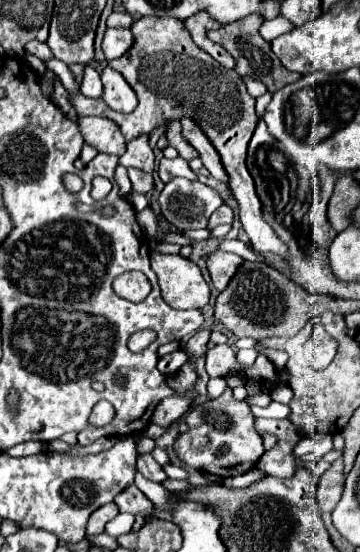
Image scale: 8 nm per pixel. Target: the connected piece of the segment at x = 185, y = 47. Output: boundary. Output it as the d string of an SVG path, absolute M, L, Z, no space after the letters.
M144 16L136 20L130 30L134 34L134 44L124 56L108 62L108 66L118 70L135 91L138 97L136 110L130 114L114 112L104 104L104 100L84 98L80 90L68 92L70 104L76 108L78 116L106 116L114 120L120 126L126 142L152 134L154 128L168 126L172 120L180 120L184 116L192 118L222 156L222 164L230 178L228 184L240 206L240 222L252 246L256 250L288 256L288 246L262 218L262 204L258 200L254 180L246 168L246 148L258 116L254 112L254 98L248 94L244 80L234 70L220 66L204 50L200 50L184 30L184 24L176 22L174 18Z

